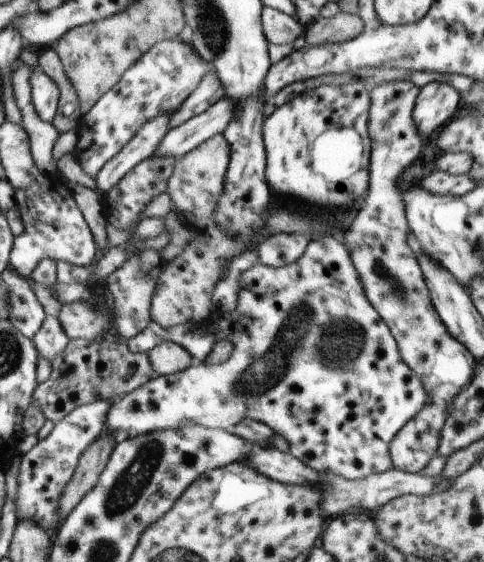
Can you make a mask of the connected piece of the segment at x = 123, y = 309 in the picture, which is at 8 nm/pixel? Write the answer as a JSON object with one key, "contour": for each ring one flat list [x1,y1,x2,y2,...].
{"contour":[[146,249,134,254,106,277,107,286,113,295,113,326,125,341,144,331,152,322,151,301,155,295,157,279,163,273,163,269,169,265,169,261,162,261,161,252,161,250]]}

